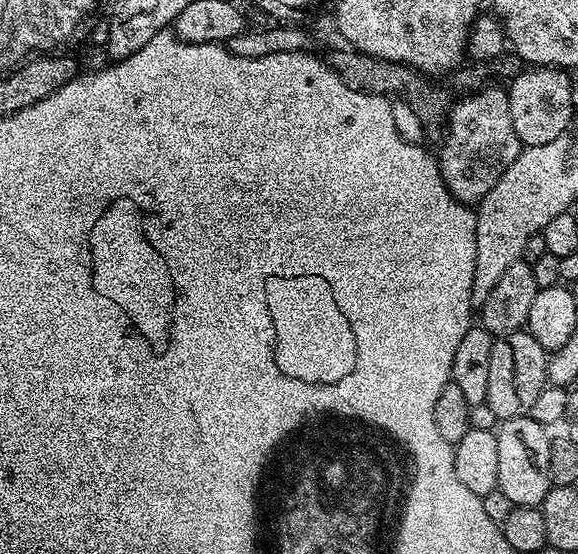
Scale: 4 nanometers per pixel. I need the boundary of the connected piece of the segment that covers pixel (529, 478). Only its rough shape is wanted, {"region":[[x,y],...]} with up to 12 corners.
{"region":[[505,418],[498,488],[513,506],[540,506],[553,487],[549,431]]}

